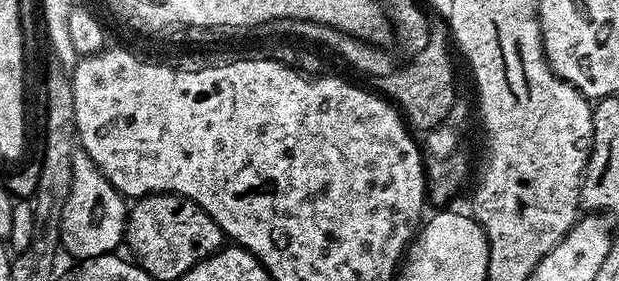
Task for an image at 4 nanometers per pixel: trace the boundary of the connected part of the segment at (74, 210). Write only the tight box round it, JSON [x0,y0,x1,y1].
[60,151,129,259]

